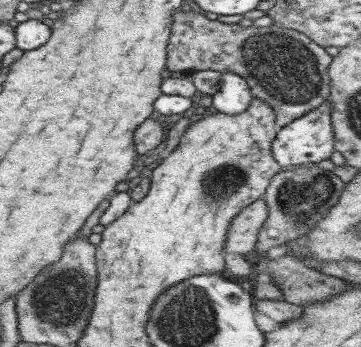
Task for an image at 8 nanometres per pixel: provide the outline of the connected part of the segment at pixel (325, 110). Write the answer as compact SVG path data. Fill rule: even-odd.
M329 100L323 103L320 108L315 109L315 111L311 111L301 119L282 127L273 142L275 160L279 162L279 165L283 168L297 167L330 159L337 151L332 116L333 103Z

